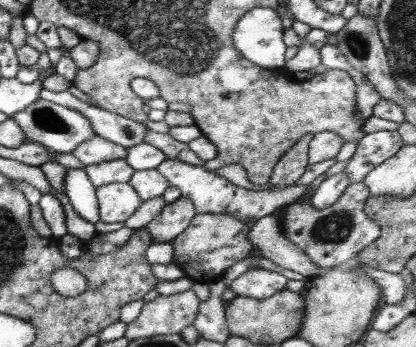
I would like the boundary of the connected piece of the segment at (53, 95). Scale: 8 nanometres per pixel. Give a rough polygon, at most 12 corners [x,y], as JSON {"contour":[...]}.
{"contour":[[42,88],[40,98],[76,109],[98,136],[126,149],[144,143],[145,123]]}

